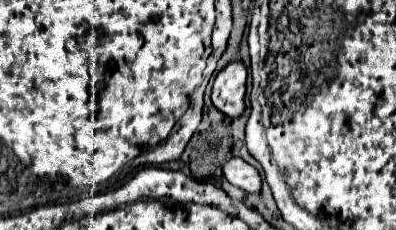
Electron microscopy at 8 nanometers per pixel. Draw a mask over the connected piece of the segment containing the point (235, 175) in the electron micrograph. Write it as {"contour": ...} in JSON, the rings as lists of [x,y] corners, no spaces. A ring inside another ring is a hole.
{"contour":[[[230,158],[224,166],[224,176],[230,184],[246,190],[246,192],[258,192],[260,186],[262,186],[262,180],[260,180],[260,174],[254,166],[250,166],[248,162],[244,162],[242,158]]]}

